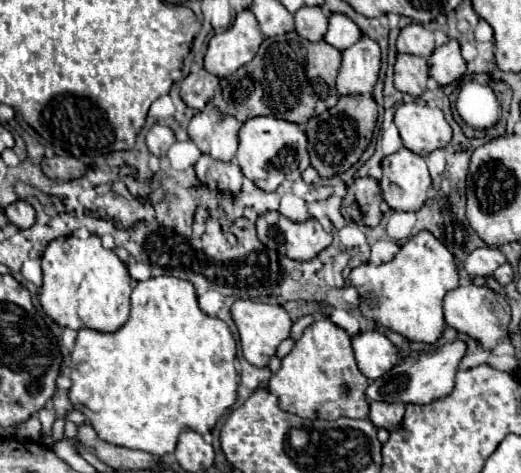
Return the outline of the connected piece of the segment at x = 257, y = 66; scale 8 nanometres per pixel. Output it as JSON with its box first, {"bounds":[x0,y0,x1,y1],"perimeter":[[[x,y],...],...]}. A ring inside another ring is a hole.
{"bounds":[210,31,342,125],"perimeter":[[[296,31],[264,39],[256,57],[246,67],[240,67],[234,75],[220,81],[220,87],[210,103],[220,113],[232,115],[240,123],[252,117],[266,115],[304,125],[310,117],[338,103],[336,77],[340,61],[342,53],[336,47],[328,45],[326,41],[310,43],[302,39]],[[290,89],[308,89],[308,93],[302,93],[302,97],[306,99],[304,105],[292,95]]]}

